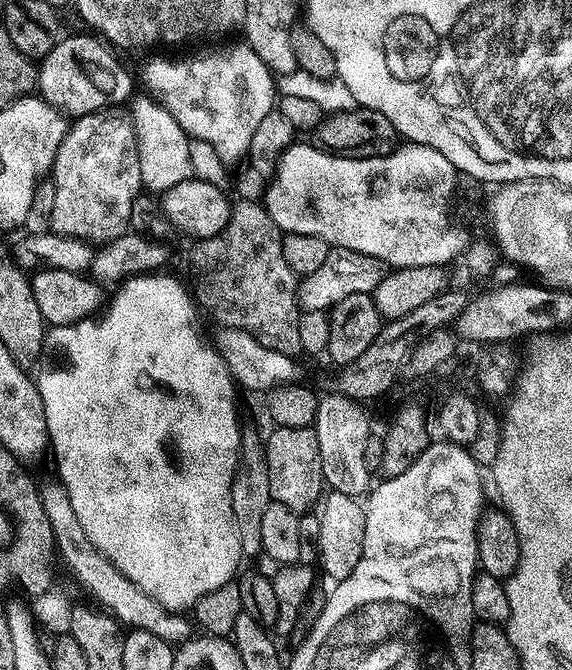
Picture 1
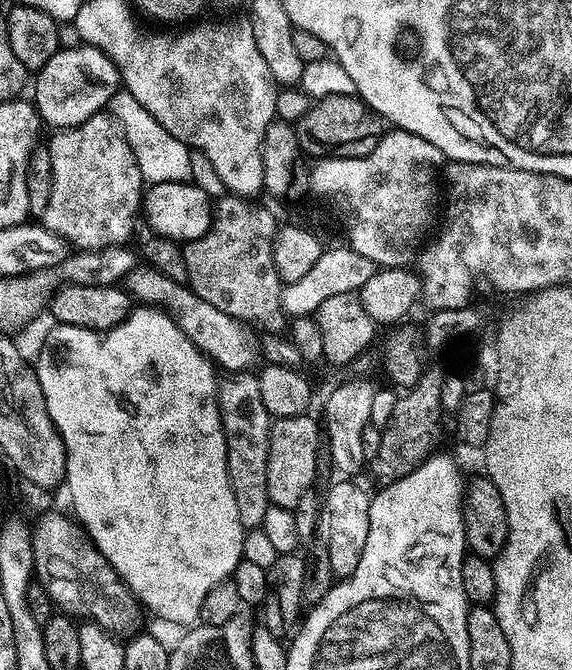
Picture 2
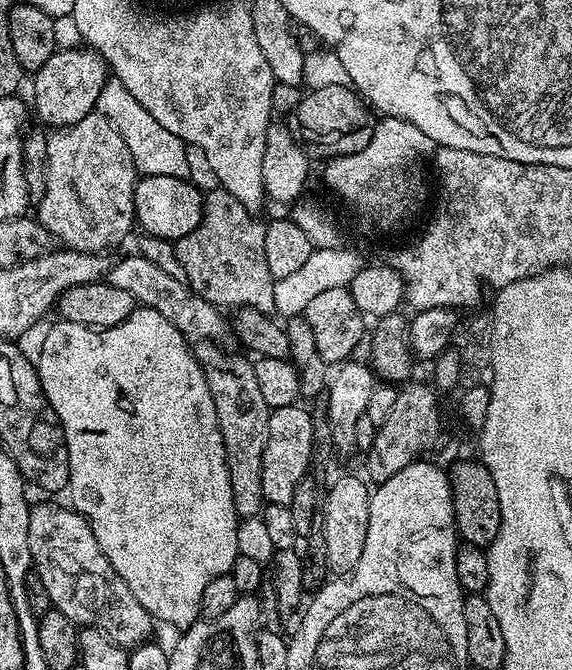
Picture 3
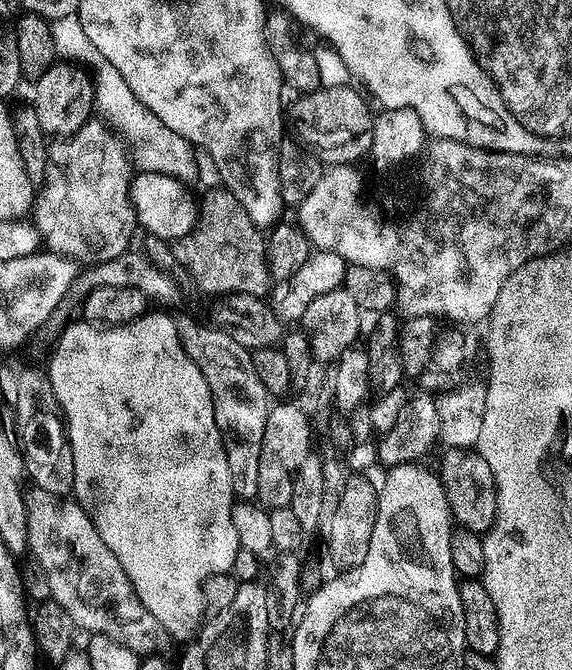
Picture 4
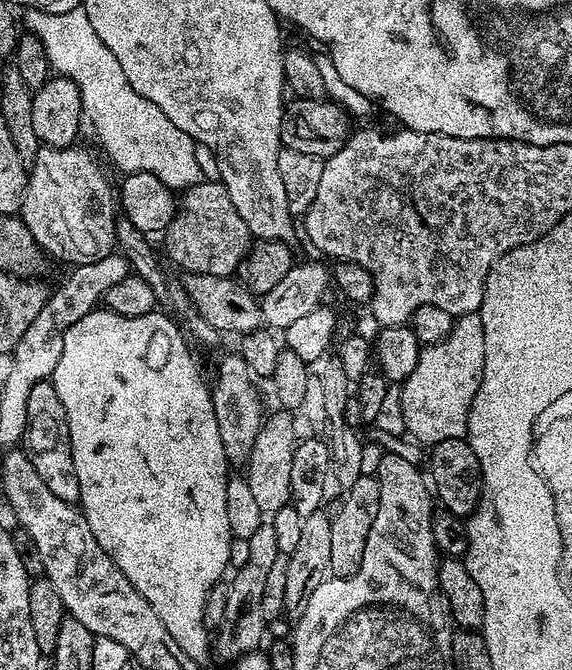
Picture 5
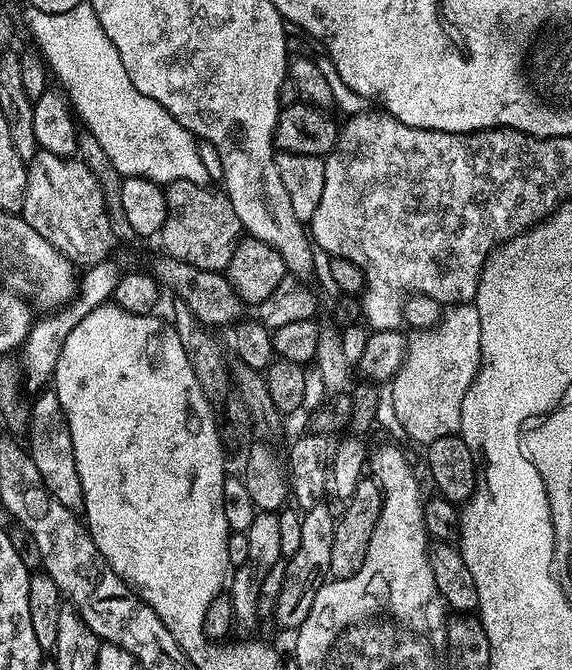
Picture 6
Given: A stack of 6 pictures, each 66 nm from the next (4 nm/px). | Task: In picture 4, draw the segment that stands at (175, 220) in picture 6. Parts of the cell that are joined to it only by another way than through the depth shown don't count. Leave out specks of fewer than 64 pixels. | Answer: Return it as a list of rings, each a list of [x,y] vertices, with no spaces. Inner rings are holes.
[[[209,188],[198,200],[196,225],[182,239],[171,245],[174,256],[192,277],[195,287],[204,292],[233,294],[245,292],[267,297],[270,277],[266,261],[265,233],[242,210],[238,198],[227,188]]]

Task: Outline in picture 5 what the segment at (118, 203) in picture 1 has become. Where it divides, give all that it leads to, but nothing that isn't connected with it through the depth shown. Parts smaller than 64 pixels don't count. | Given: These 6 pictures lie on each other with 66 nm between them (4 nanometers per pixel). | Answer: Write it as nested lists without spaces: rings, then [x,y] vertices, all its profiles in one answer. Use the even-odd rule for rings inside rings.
[[[73,146],[71,148],[41,148],[37,152],[37,157],[34,158],[30,171],[28,172],[28,185],[24,191],[24,205],[19,210],[19,215],[22,217],[24,224],[30,230],[30,234],[36,239],[36,244],[43,248],[49,257],[64,256],[64,260],[68,266],[77,264],[89,264],[90,262],[98,262],[98,258],[106,258],[113,255],[117,251],[115,238],[115,224],[118,217],[117,209],[114,207],[114,188],[108,185],[108,180],[104,177],[104,172],[100,169],[100,164],[81,146]]]

